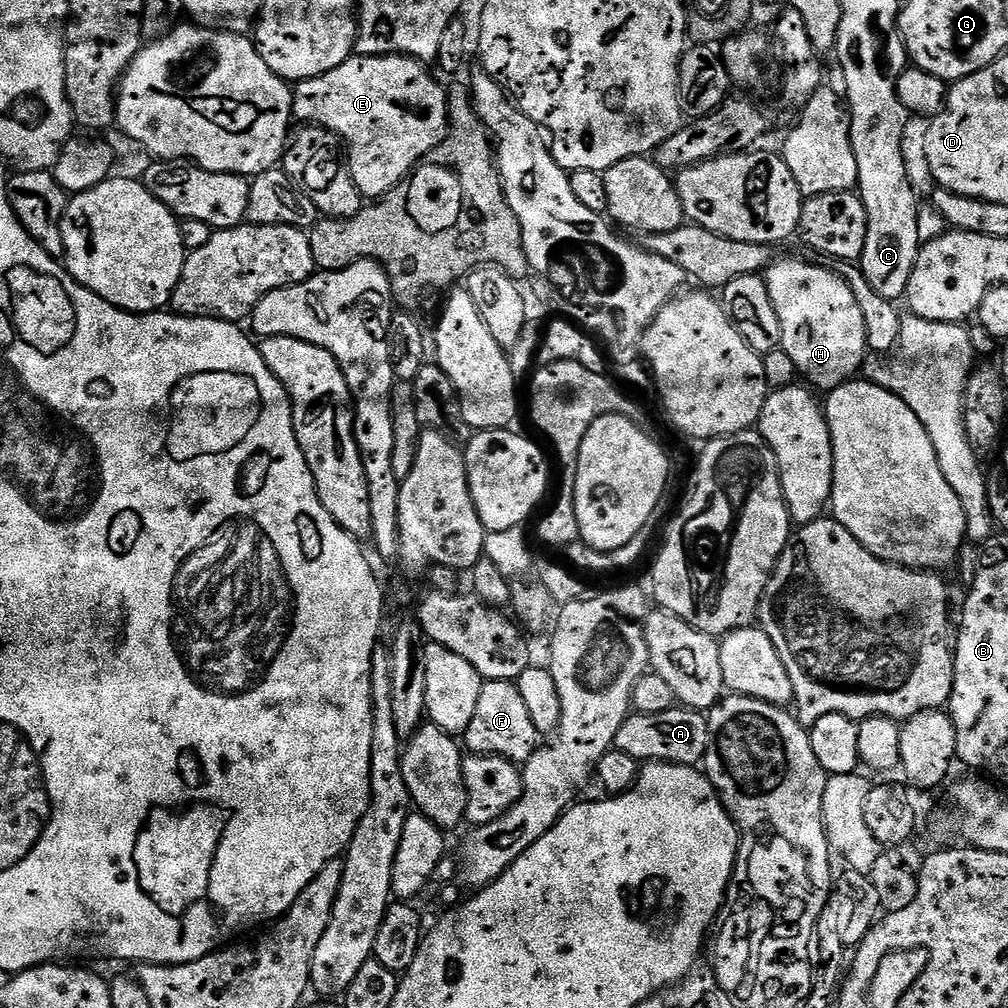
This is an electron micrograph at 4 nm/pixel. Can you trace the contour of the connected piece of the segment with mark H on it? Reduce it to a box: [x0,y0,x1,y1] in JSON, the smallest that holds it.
[766,258,870,390]

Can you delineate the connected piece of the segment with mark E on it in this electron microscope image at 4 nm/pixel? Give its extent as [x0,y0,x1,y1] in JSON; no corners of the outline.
[292,55,450,198]

